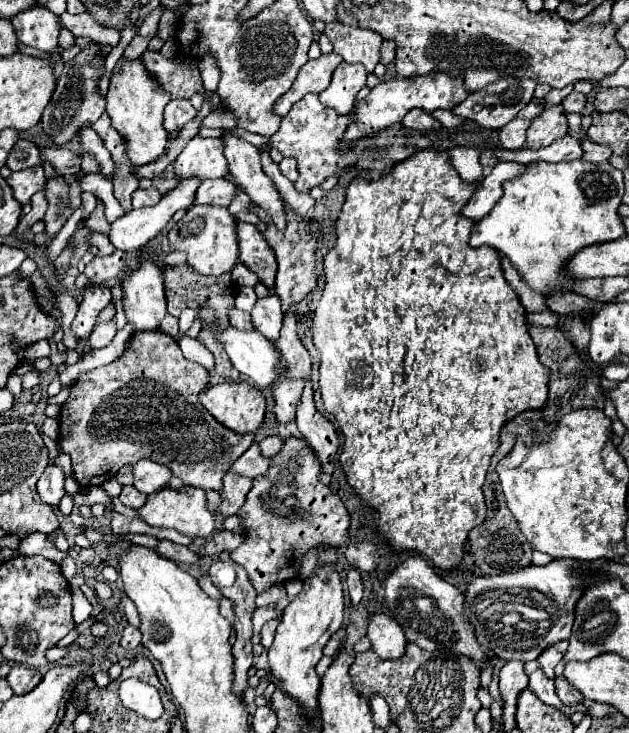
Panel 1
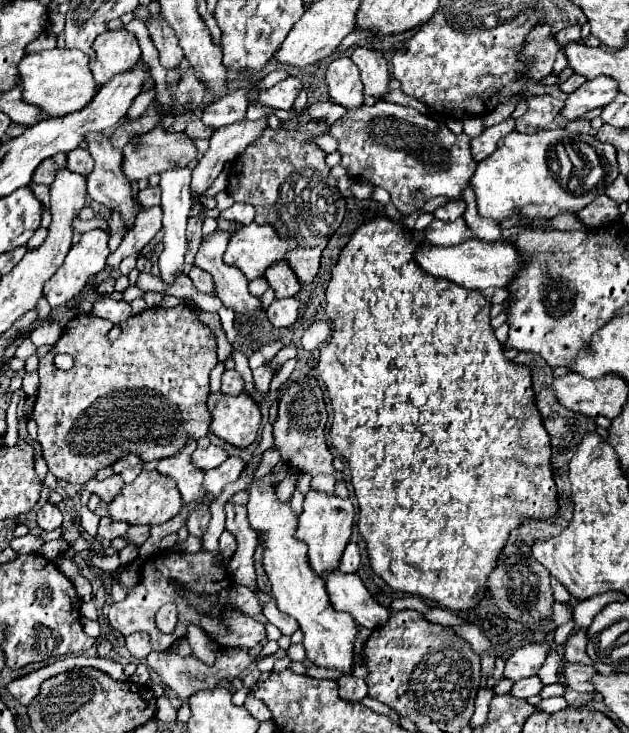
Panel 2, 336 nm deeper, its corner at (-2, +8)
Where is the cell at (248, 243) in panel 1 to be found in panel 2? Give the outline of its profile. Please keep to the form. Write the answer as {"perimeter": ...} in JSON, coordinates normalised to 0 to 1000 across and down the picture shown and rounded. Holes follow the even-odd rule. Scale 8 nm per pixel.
{"perimeter":[[[453,356],[431,362],[431,364],[421,370],[421,378],[424,378],[431,394],[437,397],[437,405],[440,405],[440,408],[469,405],[469,402],[475,400],[475,394],[479,394],[475,381],[469,378],[466,367],[463,367]]]}

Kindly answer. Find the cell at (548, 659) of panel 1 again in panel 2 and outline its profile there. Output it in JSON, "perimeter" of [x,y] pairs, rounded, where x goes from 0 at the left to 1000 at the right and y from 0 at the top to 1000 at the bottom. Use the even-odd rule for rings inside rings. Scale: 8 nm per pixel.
{"perimeter":[[[901,905],[895,910],[895,929],[901,937],[914,940],[914,943],[933,943],[933,945],[943,945],[946,937],[940,932],[940,924],[946,921],[949,915],[940,910],[940,907],[917,907],[917,905]]]}

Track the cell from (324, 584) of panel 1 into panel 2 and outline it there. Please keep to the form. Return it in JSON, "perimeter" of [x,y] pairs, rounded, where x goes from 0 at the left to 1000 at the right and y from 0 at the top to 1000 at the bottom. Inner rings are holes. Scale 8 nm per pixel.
{"perimeter":[[[491,667],[482,683],[482,700],[475,703],[469,733],[472,738],[488,741],[491,746],[491,768],[504,784],[517,784],[526,776],[539,774],[539,760],[545,757],[548,744],[555,741],[558,719],[561,719],[561,705],[564,705],[564,692],[555,681],[539,681],[533,673],[514,673]]]}

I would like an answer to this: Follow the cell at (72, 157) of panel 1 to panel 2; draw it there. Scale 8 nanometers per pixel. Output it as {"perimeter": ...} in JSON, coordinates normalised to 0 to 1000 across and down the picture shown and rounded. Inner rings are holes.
{"perimeter":[[[122,201],[119,206],[107,209],[107,231],[138,241],[145,236],[145,231],[148,231],[148,220],[145,220],[145,211],[138,209],[138,203]]]}

